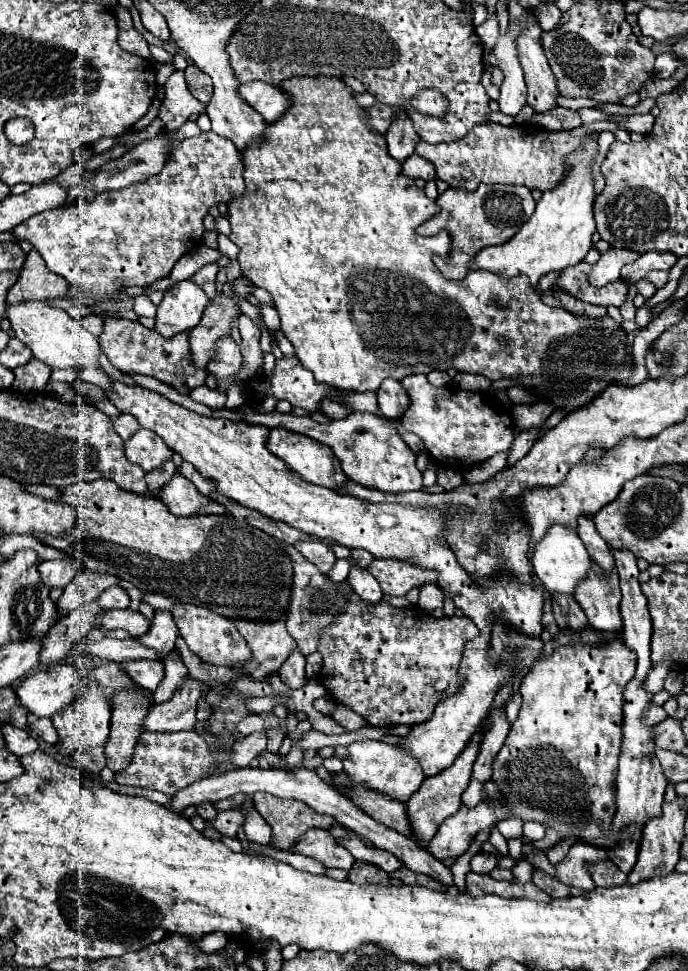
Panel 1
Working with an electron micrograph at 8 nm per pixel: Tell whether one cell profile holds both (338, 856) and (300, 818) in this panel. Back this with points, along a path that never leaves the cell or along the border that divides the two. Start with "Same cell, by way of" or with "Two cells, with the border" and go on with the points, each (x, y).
Two cells, with the border (290, 851), (290, 849), (292, 849), (292, 847), (296, 845), (298, 837), (300, 837), (301, 834), (307, 832), (307, 830), (323, 829), (329, 831)

